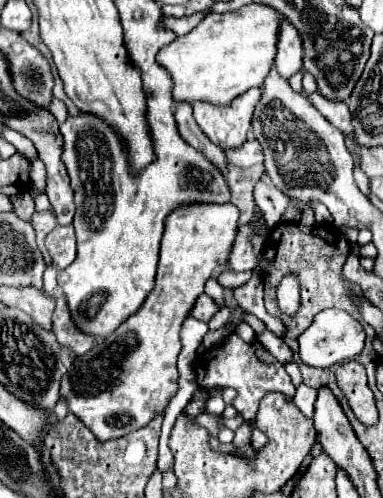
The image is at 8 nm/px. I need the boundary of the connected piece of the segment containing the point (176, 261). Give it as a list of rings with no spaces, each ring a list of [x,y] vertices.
[[[231,202],[227,204],[193,204],[191,208],[177,208],[167,216],[165,234],[161,240],[161,258],[157,268],[157,282],[143,306],[125,320],[111,336],[107,336],[97,348],[89,350],[83,356],[77,356],[73,368],[61,380],[61,396],[67,398],[69,410],[83,420],[83,424],[97,436],[97,440],[121,438],[129,432],[135,432],[147,426],[155,416],[161,416],[169,404],[169,400],[179,390],[179,372],[177,372],[177,356],[181,350],[179,330],[183,320],[187,318],[191,306],[197,296],[203,294],[205,282],[213,276],[213,272],[227,262],[229,252],[233,248],[233,240],[237,236],[237,220],[239,208]]]

